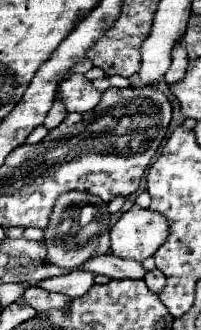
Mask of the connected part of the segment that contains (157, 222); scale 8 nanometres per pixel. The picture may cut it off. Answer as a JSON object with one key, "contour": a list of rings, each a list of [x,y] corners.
{"contour":[[[132,206],[110,230],[110,252],[118,258],[142,262],[166,242],[166,218]]]}

